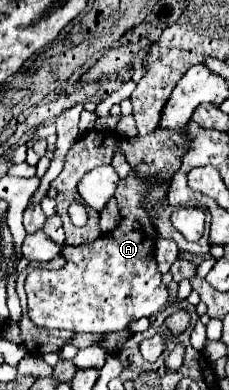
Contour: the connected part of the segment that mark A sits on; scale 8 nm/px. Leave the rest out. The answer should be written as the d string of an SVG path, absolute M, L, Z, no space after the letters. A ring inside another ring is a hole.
M131 169L128 177L118 183L118 189L114 195L120 207L120 221L116 229L98 237L92 243L84 243L78 247L62 245L60 253L66 259L66 265L62 269L50 271L50 269L36 267L28 273L24 289L28 295L28 317L34 325L46 327L46 329L68 329L72 333L110 333L110 331L122 331L132 321L140 317L150 317L160 311L160 303L168 301L168 291L162 285L162 273L156 263L158 231L152 223L148 209L144 207L146 203L144 198L151 185L164 187L164 181L156 183L149 178L142 182Z

